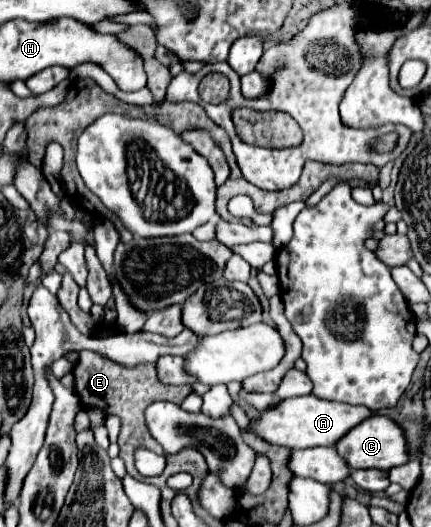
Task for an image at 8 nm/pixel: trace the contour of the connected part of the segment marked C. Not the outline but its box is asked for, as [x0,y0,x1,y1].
[337,415,409,469]

